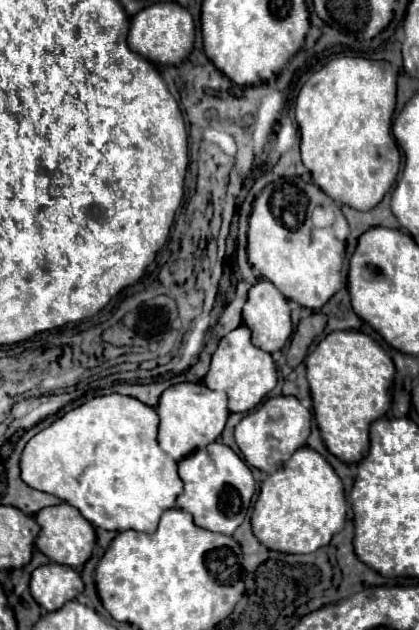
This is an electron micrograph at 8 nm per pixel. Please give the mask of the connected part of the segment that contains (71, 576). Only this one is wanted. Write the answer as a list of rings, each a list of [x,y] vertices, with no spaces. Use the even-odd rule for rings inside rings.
[[[50,562],[32,572],[30,592],[34,600],[48,612],[62,608],[62,604],[74,600],[82,590],[82,578],[70,566]]]

